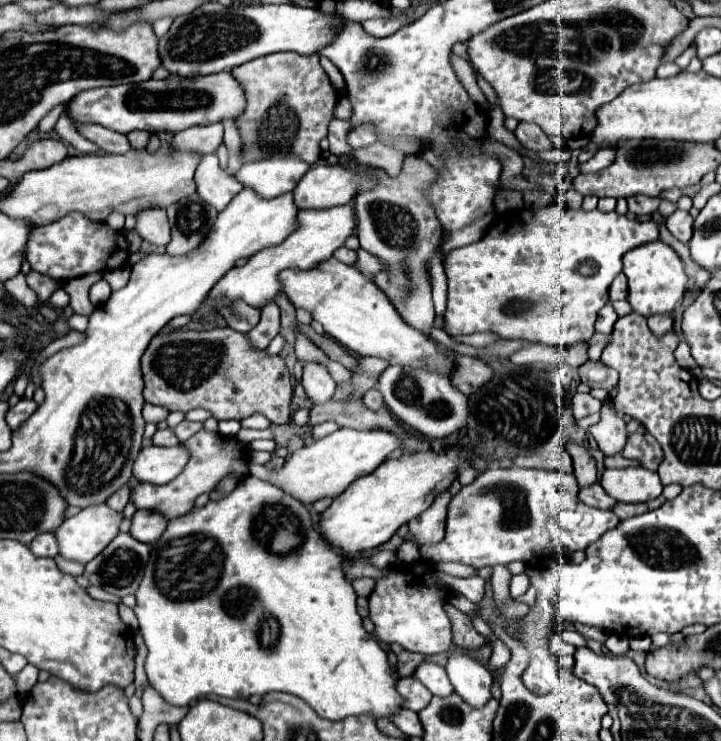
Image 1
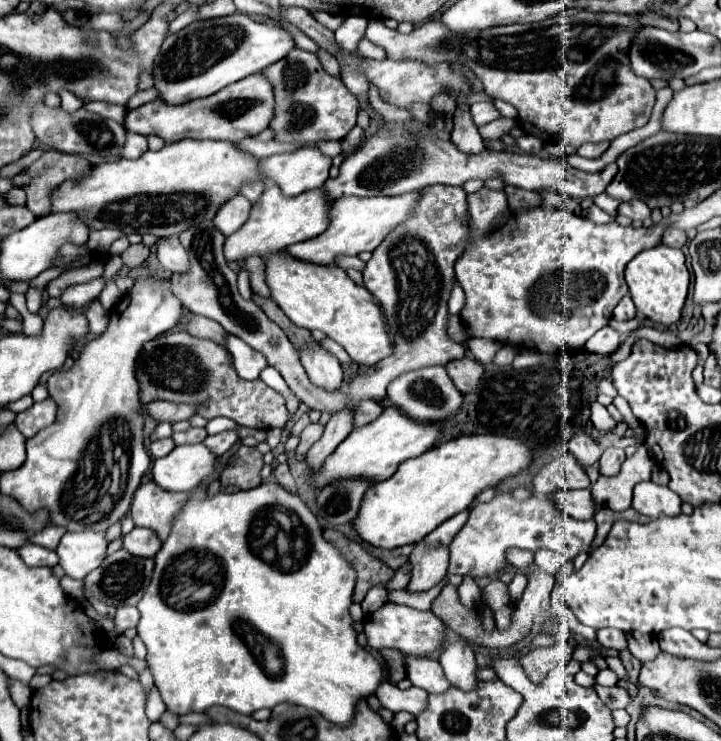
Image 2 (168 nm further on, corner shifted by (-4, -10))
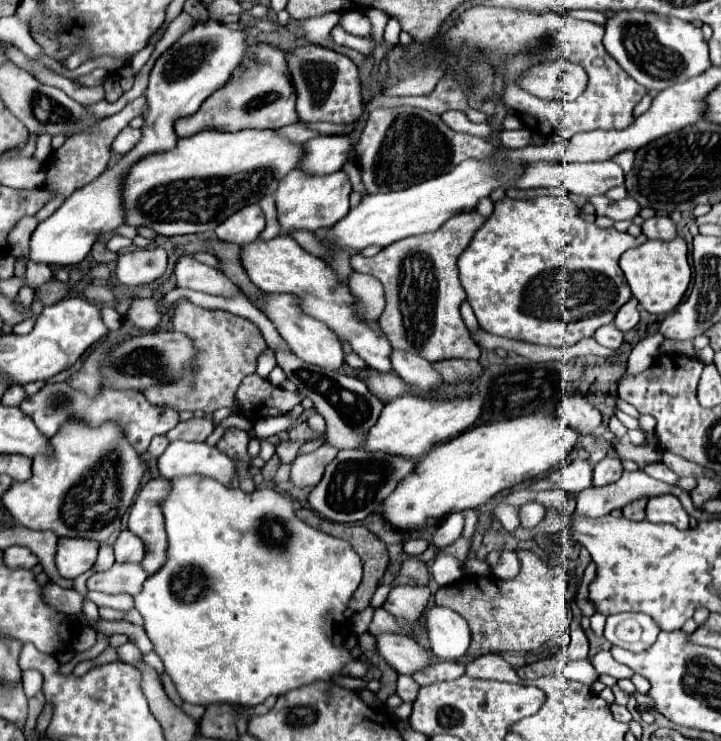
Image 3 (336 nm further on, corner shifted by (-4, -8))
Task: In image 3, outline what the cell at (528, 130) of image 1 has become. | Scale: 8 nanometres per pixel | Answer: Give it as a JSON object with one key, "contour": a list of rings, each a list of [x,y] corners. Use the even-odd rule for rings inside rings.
{"contour":[[[522,128],[522,130],[502,130],[500,132],[500,140],[504,144],[504,148],[522,148],[522,146],[528,146],[530,140],[532,140],[532,134],[530,130]]]}

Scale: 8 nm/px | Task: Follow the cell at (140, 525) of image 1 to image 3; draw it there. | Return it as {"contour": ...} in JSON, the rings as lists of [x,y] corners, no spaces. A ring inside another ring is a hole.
{"contour":[[[122,530],[114,544],[114,554],[116,562],[142,562],[146,554],[144,542],[136,534],[130,534],[130,530]]]}

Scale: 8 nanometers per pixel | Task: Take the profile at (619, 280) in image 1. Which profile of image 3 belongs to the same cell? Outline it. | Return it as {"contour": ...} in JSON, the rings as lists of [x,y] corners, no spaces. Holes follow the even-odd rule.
{"contour":[[[630,298],[616,314],[614,318],[614,324],[622,330],[622,332],[628,332],[630,328],[634,328],[640,320],[640,312],[638,312],[638,302],[634,298]]]}

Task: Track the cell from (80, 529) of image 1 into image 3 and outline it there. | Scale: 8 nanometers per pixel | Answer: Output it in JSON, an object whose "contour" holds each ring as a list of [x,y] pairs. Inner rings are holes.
{"contour":[[[60,538],[56,566],[62,578],[76,578],[94,566],[98,542],[86,538]]]}

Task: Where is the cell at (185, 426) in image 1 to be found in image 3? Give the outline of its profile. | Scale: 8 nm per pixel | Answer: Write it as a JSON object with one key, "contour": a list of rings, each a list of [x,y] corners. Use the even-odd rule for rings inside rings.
{"contour":[[[190,418],[186,422],[178,422],[166,436],[168,440],[190,440],[190,442],[204,442],[214,430],[212,420],[206,418]]]}

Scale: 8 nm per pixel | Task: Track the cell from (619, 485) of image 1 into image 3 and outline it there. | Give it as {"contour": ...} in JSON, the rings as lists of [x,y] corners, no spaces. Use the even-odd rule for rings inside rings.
{"contour":[[[674,494],[652,496],[646,504],[646,520],[650,522],[666,522],[680,528],[688,528],[688,512],[682,502]]]}

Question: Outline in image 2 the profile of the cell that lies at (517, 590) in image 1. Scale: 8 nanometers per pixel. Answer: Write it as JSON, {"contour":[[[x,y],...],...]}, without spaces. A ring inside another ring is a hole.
{"contour":[[[516,572],[516,574],[514,574],[514,578],[512,578],[512,580],[510,580],[510,584],[508,584],[510,598],[518,598],[518,596],[522,596],[524,588],[526,588],[526,574]]]}

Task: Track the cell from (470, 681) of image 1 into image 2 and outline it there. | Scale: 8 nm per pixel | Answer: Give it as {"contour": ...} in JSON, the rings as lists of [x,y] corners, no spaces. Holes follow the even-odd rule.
{"contour":[[[454,636],[454,638],[458,640],[450,640],[446,642],[446,646],[442,646],[440,664],[452,686],[460,690],[472,690],[478,682],[476,678],[478,666],[474,660],[474,650],[460,636]]]}

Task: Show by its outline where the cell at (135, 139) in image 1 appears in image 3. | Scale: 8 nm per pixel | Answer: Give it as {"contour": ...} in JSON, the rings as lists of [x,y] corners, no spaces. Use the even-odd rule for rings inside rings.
{"contour":[[[124,128],[112,142],[112,150],[118,152],[120,156],[128,154],[142,138],[142,130],[134,130],[134,128]]]}

